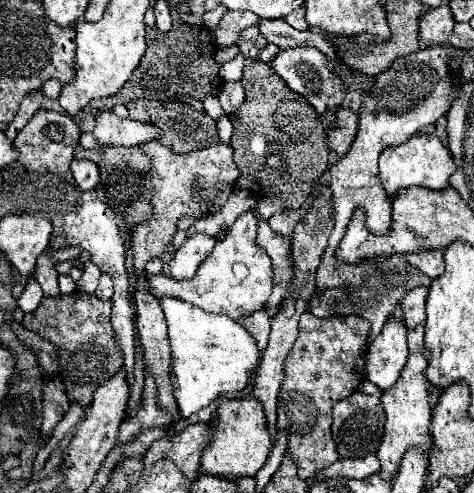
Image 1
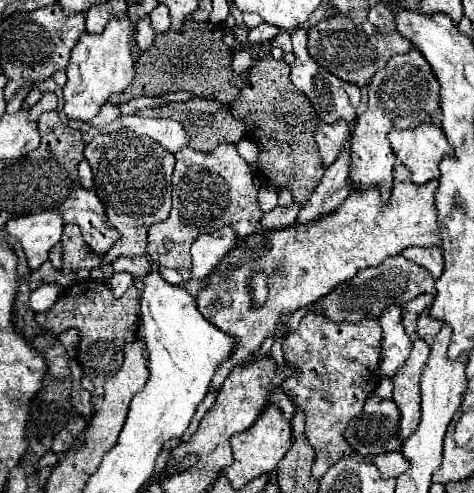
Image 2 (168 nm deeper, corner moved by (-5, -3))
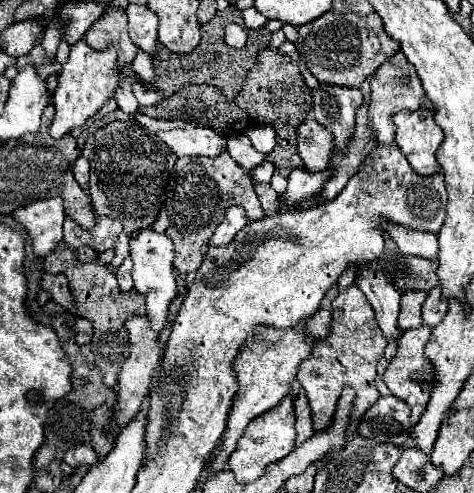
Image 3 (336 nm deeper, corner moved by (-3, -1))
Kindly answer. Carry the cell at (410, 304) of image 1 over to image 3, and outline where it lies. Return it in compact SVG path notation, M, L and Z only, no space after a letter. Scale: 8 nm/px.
M407 290L407 294L401 296L401 312L399 312L399 328L401 330L409 330L409 328L417 328L423 324L421 318L421 306L427 298L427 292L421 290Z

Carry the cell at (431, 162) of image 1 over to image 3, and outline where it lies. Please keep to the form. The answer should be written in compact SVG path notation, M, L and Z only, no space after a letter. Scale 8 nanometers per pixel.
M403 110L393 116L397 124L395 144L401 148L413 170L421 176L433 176L441 170L435 150L443 142L441 128L433 122L433 110Z

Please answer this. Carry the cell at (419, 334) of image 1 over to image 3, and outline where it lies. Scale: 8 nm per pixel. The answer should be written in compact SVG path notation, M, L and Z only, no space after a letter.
M439 284L433 286L431 292L427 292L427 300L423 304L423 322L427 326L437 326L441 322L441 318L447 314L447 310L443 310L443 304L445 300L441 298L441 290L439 290Z

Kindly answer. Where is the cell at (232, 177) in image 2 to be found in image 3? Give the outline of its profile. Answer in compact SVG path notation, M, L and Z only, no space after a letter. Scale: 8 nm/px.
M223 152L219 158L205 158L205 156L183 156L175 162L171 180L167 184L167 198L163 202L163 210L159 212L153 228L157 232L167 234L175 244L175 260L173 266L179 274L193 274L203 260L205 246L223 220L223 214L229 206L239 204L247 210L249 222L261 220L265 216L253 184L245 170L227 154Z

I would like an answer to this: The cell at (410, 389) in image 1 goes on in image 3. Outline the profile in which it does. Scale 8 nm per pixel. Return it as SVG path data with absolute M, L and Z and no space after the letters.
M427 324L405 330L399 336L397 354L393 356L393 360L389 362L389 366L383 374L383 380L385 380L387 388L391 390L391 394L397 396L399 400L405 400L411 406L411 424L419 422L419 418L423 414L423 406L427 406L427 394L431 394L431 374L435 374L435 370L431 370L431 362L427 362L427 358L423 358L423 348L425 348L429 336L431 336L431 328Z

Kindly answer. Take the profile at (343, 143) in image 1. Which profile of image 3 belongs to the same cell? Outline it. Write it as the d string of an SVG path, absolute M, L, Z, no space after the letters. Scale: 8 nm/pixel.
M305 120L297 128L297 150L305 170L321 172L331 160L331 134L317 120Z

